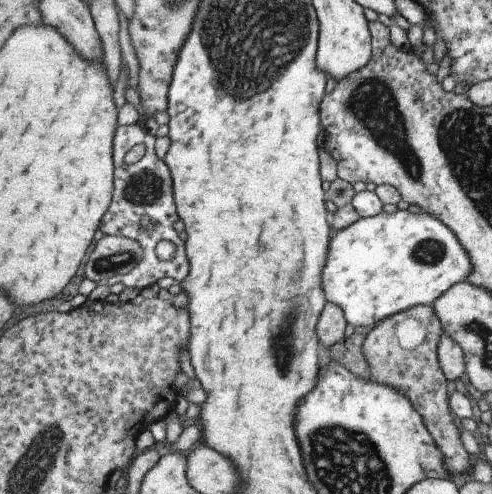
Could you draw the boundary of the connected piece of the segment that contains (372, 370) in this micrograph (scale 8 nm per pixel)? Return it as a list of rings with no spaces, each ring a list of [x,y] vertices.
[[[415,305],[387,317],[364,336],[361,350],[368,366],[368,380],[390,385],[403,393],[420,414],[427,432],[442,454],[449,477],[469,470],[471,462],[459,440],[456,418],[448,407],[450,385],[441,372],[436,357],[437,343],[442,335],[438,318],[430,305]]]

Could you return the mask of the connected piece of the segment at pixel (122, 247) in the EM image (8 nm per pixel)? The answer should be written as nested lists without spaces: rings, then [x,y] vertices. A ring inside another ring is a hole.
[[[103,235],[87,254],[83,276],[95,283],[103,283],[115,274],[129,272],[142,257],[140,246],[131,239]]]

